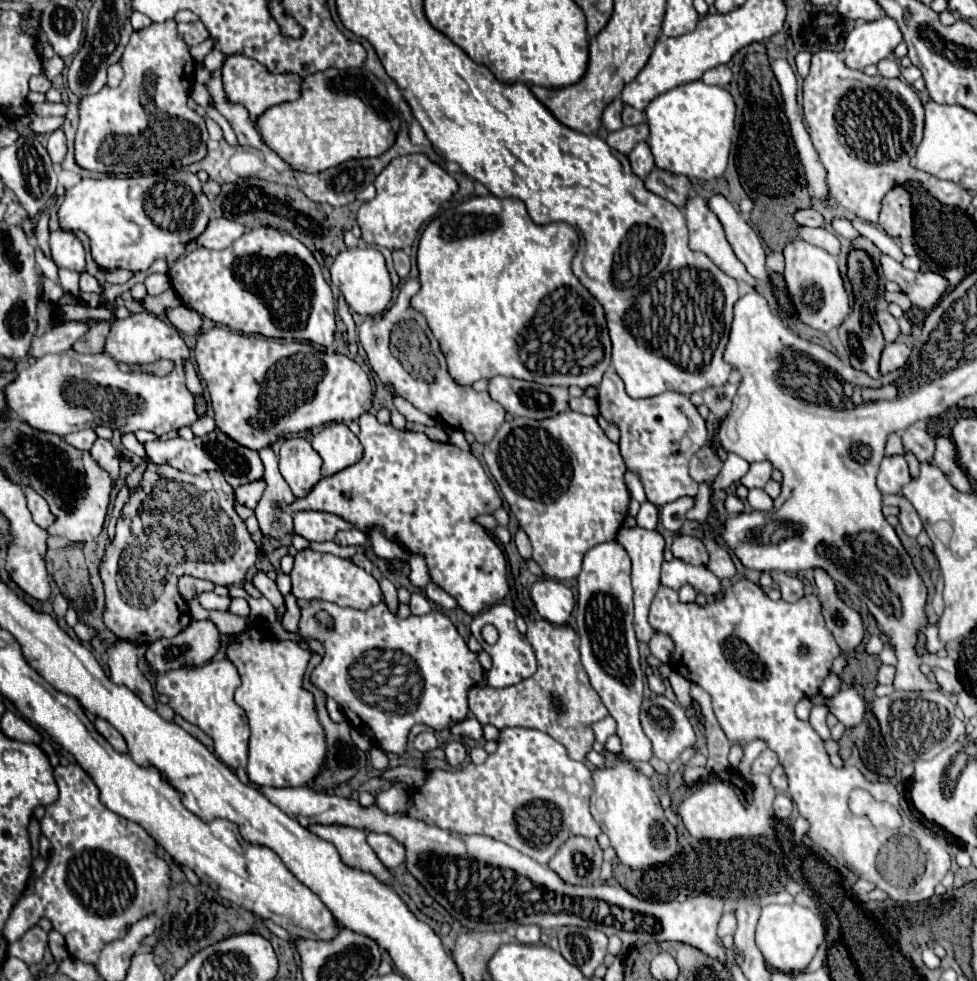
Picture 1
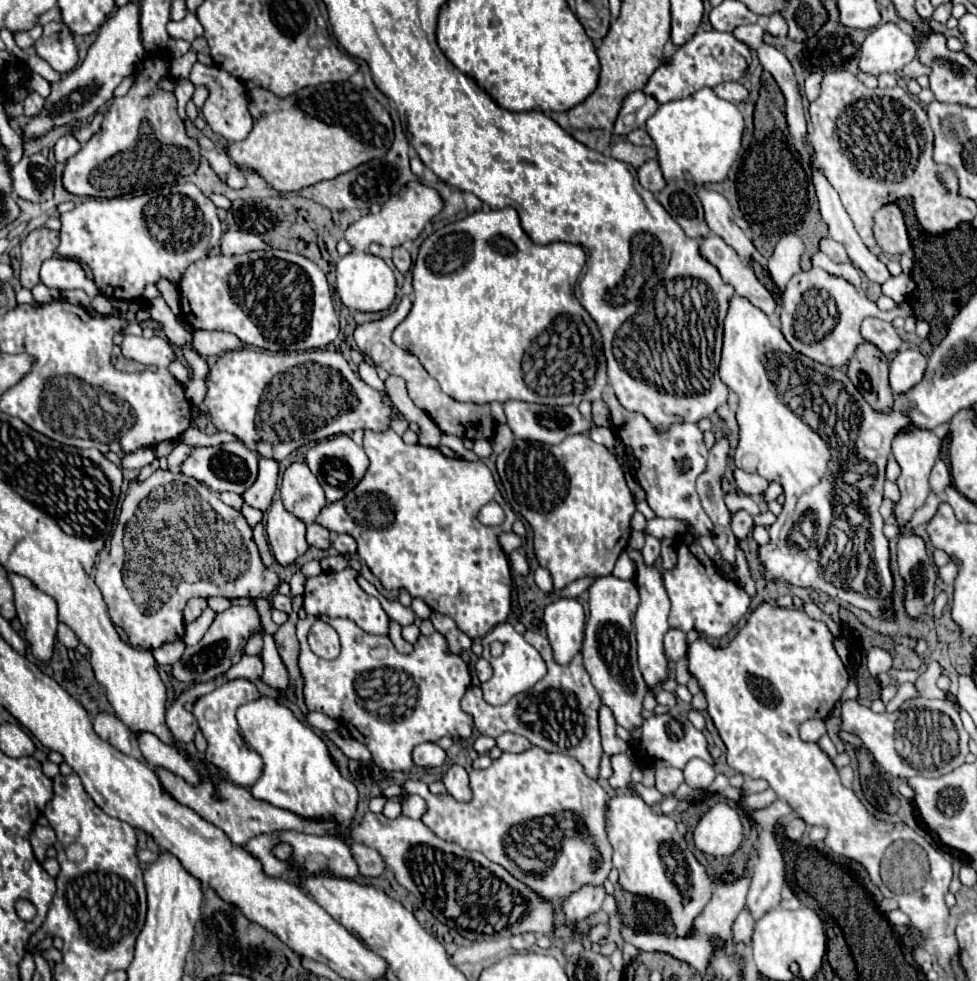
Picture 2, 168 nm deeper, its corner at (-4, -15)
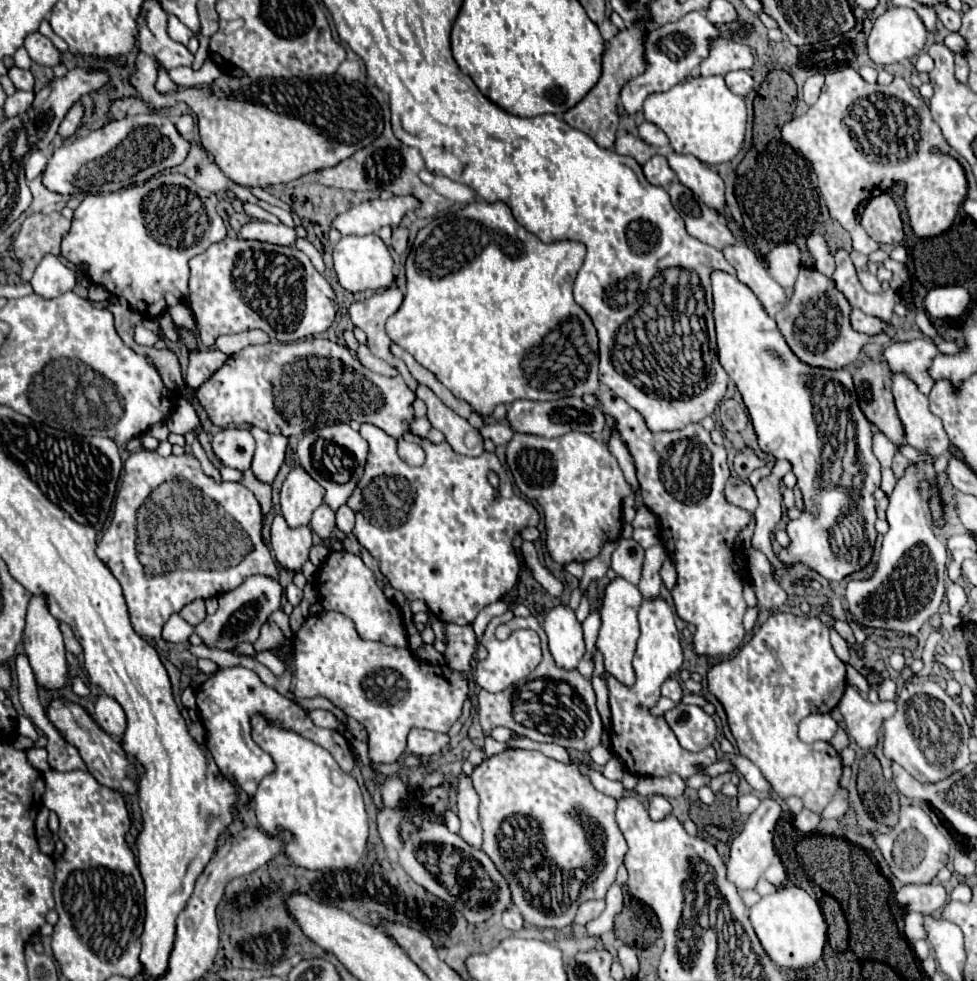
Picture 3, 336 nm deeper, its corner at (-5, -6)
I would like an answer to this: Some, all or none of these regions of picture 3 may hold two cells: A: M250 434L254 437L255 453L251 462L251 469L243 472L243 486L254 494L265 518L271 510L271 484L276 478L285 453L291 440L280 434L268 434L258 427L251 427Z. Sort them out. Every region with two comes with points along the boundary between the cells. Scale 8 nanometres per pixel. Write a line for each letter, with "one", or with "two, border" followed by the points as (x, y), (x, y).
A: two, border (251, 469), (251, 472), (260, 481), (267, 482), (270, 485)

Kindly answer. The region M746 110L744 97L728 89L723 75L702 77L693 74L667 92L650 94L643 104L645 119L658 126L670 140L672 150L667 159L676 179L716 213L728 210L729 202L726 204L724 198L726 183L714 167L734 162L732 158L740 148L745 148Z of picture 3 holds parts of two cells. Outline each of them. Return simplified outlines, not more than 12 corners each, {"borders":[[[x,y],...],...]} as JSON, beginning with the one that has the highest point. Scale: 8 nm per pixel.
{"borders":[[[693,74],[650,94],[671,151],[711,168],[745,148],[744,97]],[[668,152],[676,179],[716,213],[728,210],[726,183],[690,154]]]}

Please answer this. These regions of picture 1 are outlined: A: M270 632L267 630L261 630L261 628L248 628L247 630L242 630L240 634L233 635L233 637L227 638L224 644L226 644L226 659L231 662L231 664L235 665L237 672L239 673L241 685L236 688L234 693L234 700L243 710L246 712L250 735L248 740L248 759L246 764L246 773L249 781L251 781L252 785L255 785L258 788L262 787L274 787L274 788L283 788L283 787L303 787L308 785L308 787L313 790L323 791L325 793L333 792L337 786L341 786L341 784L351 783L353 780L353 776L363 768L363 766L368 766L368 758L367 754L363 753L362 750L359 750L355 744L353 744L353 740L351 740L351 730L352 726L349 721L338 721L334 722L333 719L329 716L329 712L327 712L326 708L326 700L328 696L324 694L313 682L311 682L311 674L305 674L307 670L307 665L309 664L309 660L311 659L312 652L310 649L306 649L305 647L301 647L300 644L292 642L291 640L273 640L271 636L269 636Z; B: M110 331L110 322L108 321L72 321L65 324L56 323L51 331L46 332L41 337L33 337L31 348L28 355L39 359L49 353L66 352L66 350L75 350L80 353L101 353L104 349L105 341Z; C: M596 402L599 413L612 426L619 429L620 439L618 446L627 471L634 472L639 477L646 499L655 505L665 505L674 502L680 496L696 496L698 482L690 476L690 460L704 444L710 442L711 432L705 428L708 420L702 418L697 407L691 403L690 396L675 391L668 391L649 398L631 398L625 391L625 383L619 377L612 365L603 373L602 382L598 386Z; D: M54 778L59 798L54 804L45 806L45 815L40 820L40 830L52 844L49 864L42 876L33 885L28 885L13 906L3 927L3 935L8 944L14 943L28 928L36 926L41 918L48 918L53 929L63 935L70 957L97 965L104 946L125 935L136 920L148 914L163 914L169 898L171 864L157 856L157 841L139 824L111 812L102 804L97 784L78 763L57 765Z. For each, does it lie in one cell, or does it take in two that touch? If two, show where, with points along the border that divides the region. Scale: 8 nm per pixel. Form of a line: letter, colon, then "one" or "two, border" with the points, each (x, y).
A: two, border (305, 674), (302, 685), (314, 698), (318, 722), (324, 737), (323, 761), (308, 784)
B: two, border (93, 322), (87, 331), (72, 345), (72, 348)
C: one
D: one

